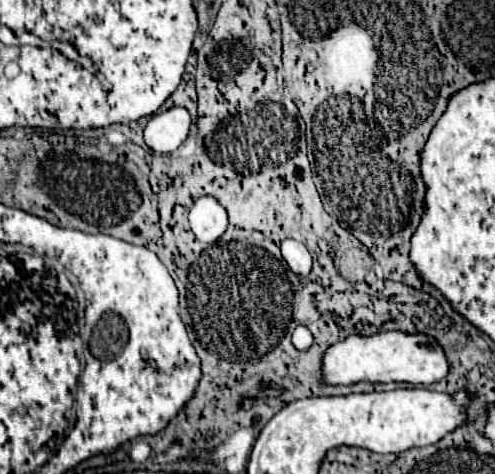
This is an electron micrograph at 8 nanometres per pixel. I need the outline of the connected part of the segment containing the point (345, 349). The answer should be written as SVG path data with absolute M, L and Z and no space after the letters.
M380 332L374 336L348 336L344 342L330 346L324 354L324 382L326 384L356 384L360 380L368 382L412 382L412 384L432 384L448 374L448 362L440 344L424 334L404 334L404 332Z

